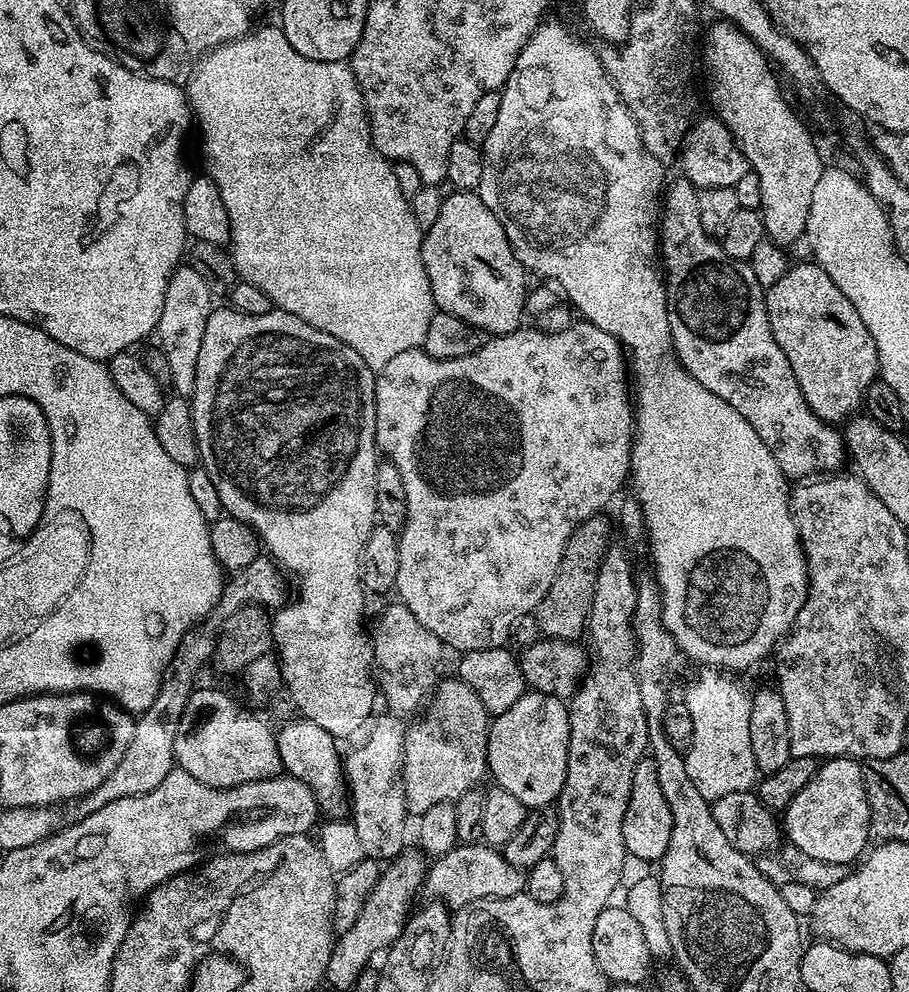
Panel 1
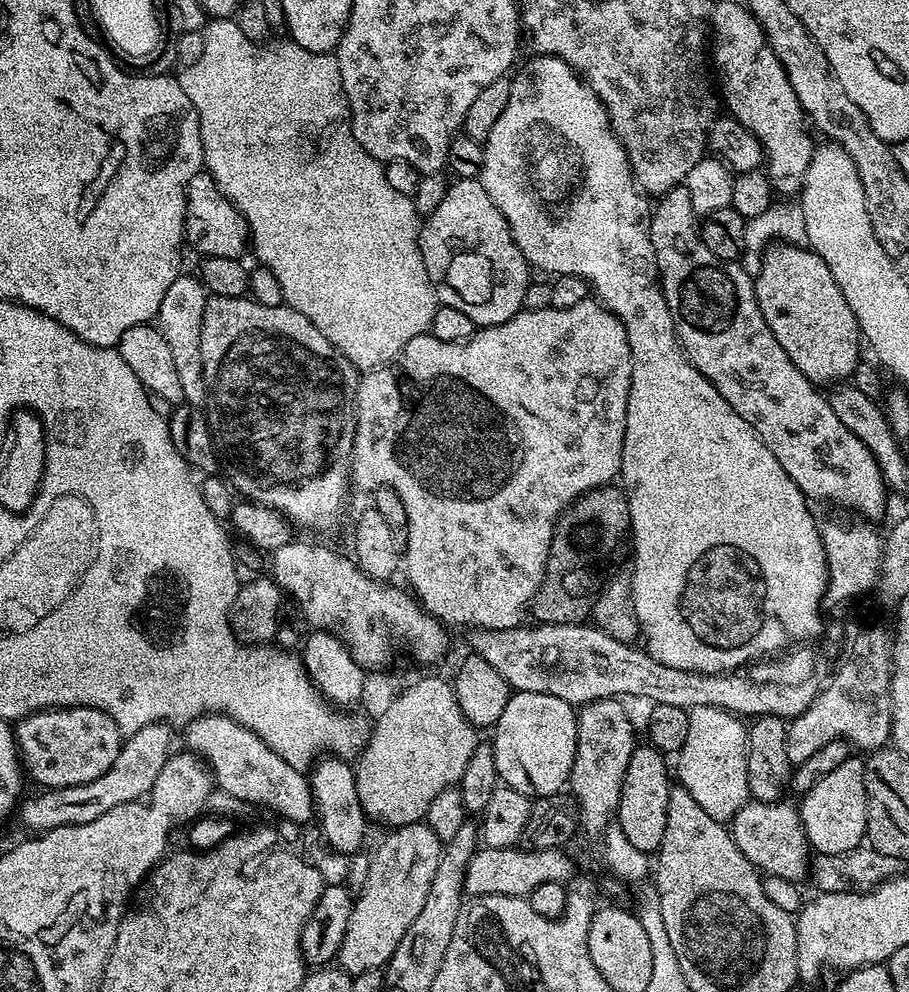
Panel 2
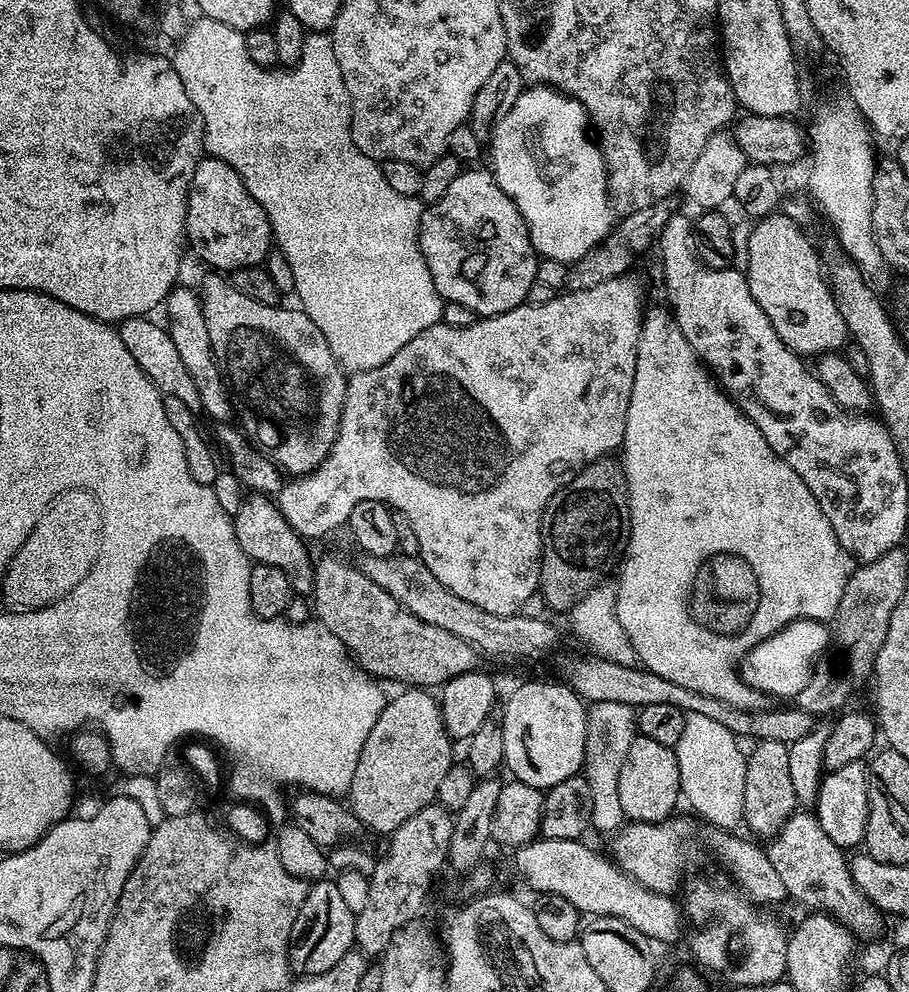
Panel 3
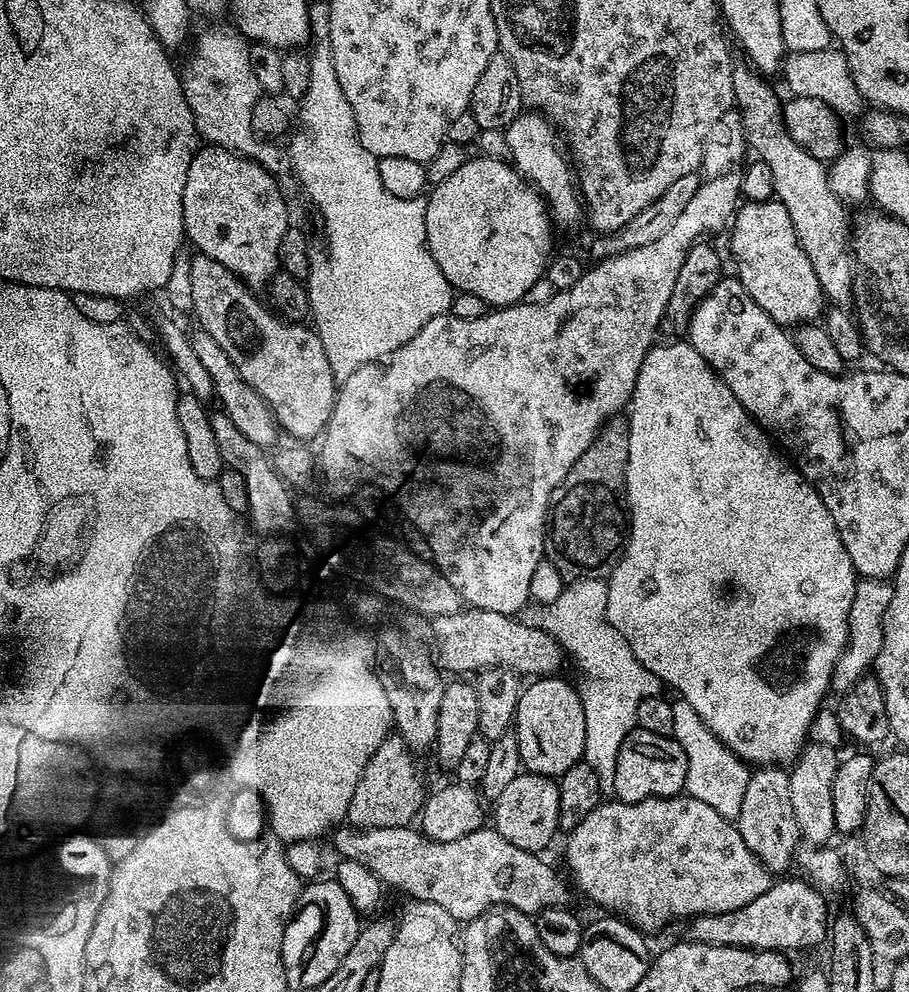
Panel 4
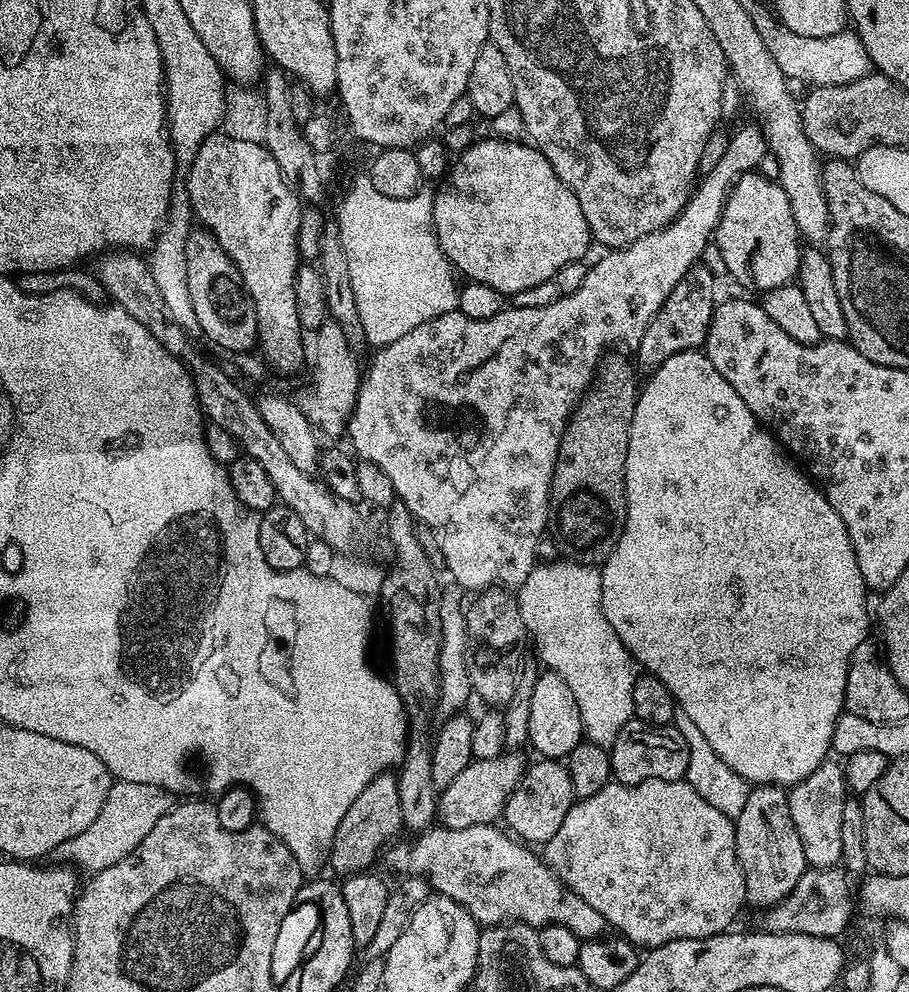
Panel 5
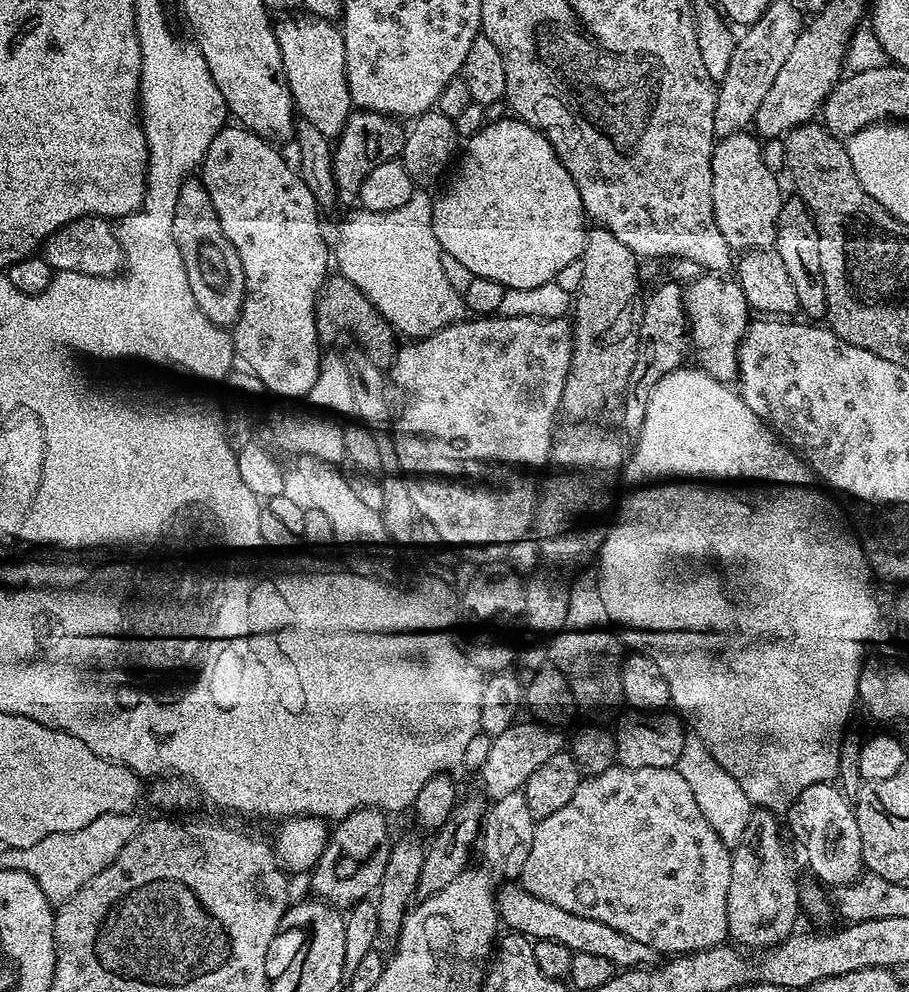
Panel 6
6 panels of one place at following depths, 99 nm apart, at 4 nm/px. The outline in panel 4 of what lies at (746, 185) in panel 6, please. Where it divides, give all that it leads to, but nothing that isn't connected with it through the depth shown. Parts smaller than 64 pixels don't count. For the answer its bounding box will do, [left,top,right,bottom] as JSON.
[730,198,826,326]

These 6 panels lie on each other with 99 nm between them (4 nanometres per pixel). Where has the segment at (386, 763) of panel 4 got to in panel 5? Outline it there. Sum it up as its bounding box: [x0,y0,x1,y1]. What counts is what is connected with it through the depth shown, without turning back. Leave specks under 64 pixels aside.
[330,774,402,874]

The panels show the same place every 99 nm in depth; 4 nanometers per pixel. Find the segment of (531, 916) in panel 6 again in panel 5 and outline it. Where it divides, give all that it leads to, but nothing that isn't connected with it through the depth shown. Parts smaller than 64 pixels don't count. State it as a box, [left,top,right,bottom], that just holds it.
[387,824,610,942]

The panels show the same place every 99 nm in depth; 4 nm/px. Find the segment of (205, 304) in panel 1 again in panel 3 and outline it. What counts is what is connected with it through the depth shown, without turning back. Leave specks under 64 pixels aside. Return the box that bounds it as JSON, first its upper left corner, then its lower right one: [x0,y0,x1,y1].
[162,286,234,422]

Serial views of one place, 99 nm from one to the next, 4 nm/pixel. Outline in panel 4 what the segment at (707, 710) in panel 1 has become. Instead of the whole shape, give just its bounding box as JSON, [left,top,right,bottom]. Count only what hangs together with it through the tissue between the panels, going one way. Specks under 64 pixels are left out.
[674,716,750,821]

